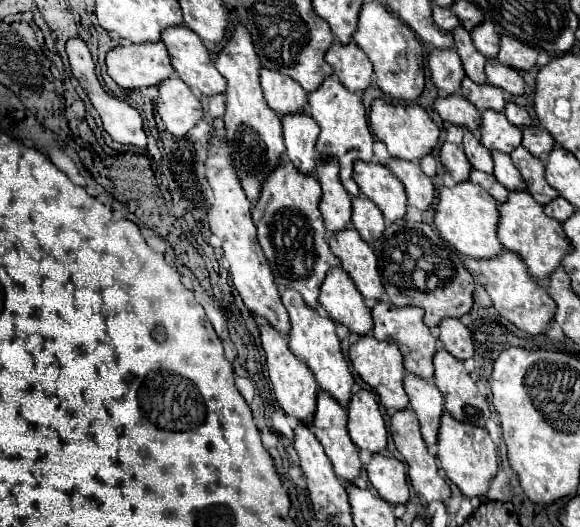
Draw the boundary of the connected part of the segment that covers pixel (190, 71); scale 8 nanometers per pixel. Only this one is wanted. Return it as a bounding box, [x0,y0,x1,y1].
[162,25,226,95]

